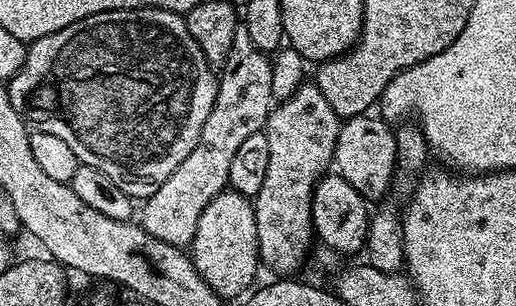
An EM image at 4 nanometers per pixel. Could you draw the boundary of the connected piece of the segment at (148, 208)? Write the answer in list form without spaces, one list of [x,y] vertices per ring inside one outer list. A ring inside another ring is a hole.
[[[243,26],[236,29],[234,46],[230,46],[230,54],[219,69],[216,85],[216,101],[206,114],[206,126],[202,126],[202,134],[198,134],[198,146],[182,158],[182,166],[158,186],[153,196],[143,201],[138,212],[140,227],[154,238],[172,244],[175,248],[191,245],[194,230],[198,230],[198,218],[202,218],[202,210],[210,204],[219,192],[228,188],[230,161],[242,147],[242,142],[250,138],[250,134],[263,132],[268,122],[268,114],[274,107],[271,94],[272,61],[265,53],[250,42],[250,34],[246,34]]]

